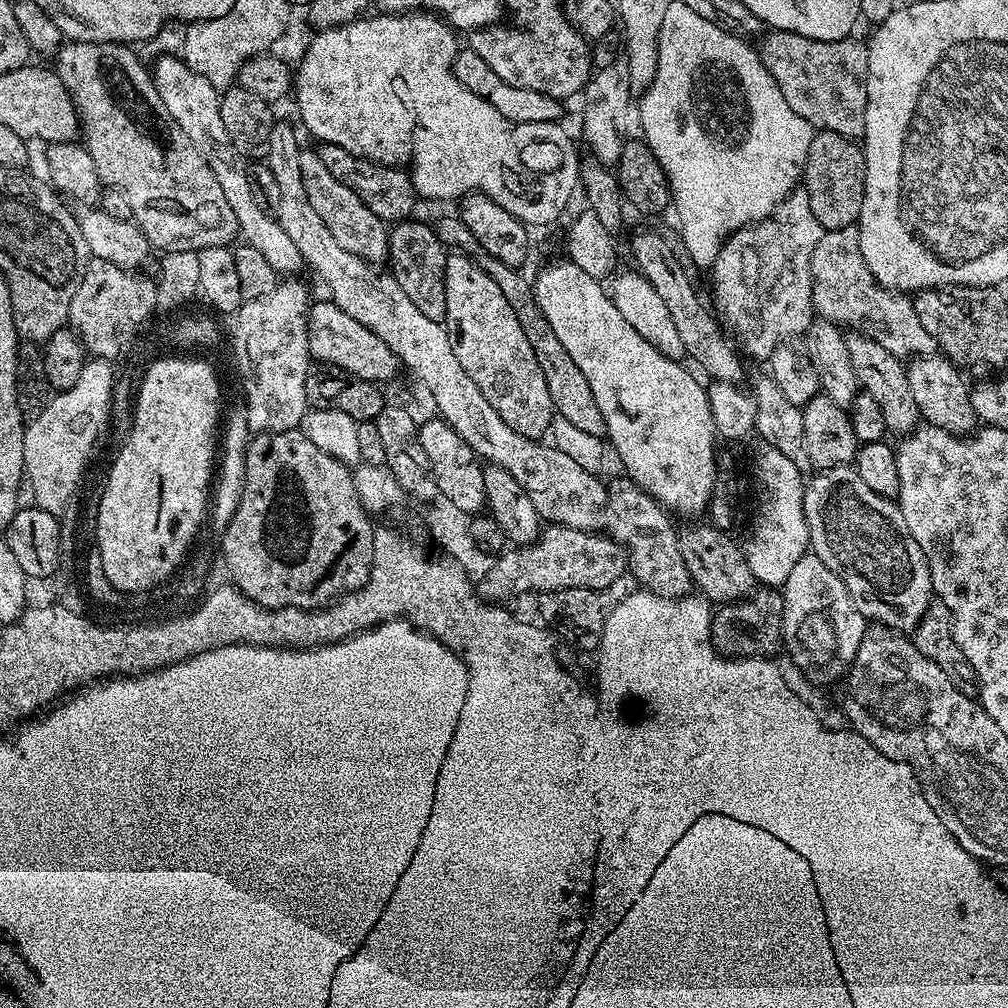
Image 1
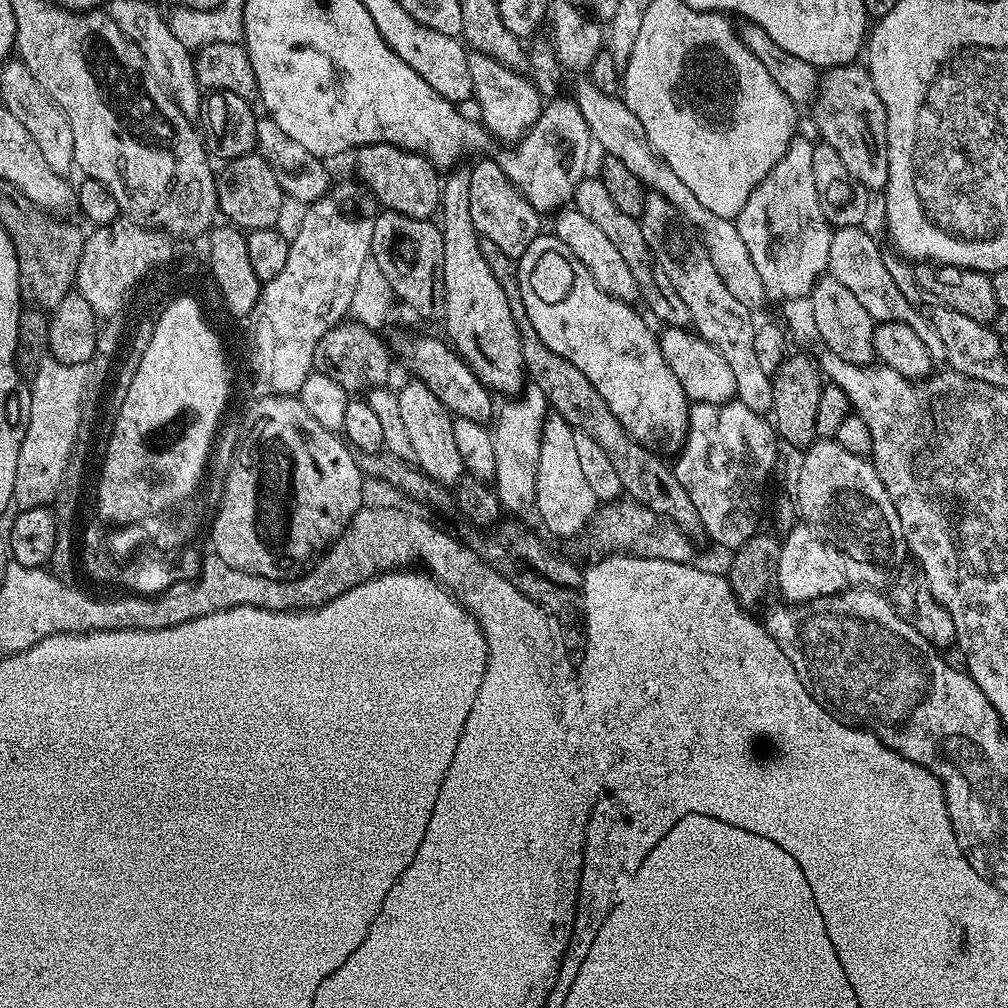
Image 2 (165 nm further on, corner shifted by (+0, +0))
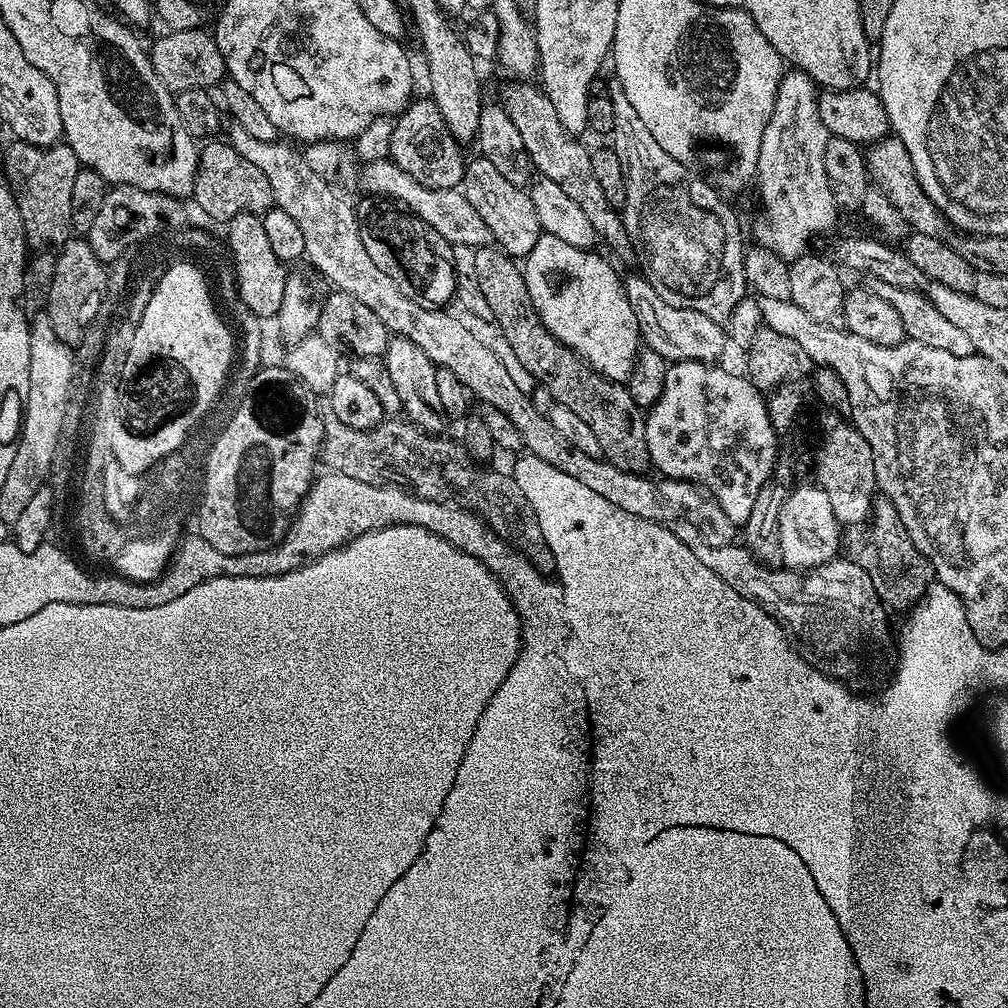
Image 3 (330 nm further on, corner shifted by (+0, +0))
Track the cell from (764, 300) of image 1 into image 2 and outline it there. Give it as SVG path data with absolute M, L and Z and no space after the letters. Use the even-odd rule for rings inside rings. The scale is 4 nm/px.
M792 139L786 154L782 154L774 170L758 182L735 219L738 234L742 234L750 259L762 276L769 301L783 302L809 295L816 281L828 271L834 229L822 214L818 190L814 190L813 141L800 139Z

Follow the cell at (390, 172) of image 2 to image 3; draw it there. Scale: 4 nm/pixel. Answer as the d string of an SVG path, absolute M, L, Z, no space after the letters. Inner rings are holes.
M416 98L395 117L388 155L393 164L410 174L414 182L422 182L422 186L434 190L459 189L464 183L466 163L466 156L460 153L460 148L461 141L454 139L450 130L446 130L446 122L442 122L442 114L438 114L436 103L431 98Z

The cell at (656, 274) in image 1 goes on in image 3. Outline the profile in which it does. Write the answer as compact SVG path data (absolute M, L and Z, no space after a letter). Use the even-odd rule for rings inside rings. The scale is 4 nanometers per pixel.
M512 82L504 94L502 107L507 112L518 133L522 136L522 144L531 167L540 171L543 179L562 186L562 191L586 213L586 219L591 222L597 237L604 240L620 256L633 255L632 240L626 234L623 215L606 202L606 194L602 194L602 186L594 175L592 152L579 144L577 137L562 126L558 118L558 110L554 110L554 102L544 92L543 87L532 82Z

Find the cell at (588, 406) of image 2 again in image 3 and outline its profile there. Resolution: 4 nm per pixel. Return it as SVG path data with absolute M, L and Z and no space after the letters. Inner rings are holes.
M495 246L476 249L474 257L479 289L490 306L495 326L500 327L497 328L499 335L510 342L515 357L526 366L535 383L550 390L555 403L574 411L594 430L603 459L623 472L647 473L652 468L652 459L646 446L646 416L641 405L634 402L621 384L601 376L566 345L558 343L550 330L546 330L538 310L534 310L530 290L526 290L521 265L513 257Z

